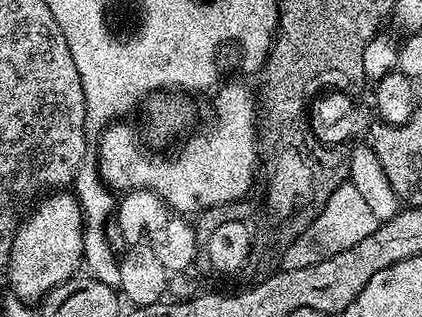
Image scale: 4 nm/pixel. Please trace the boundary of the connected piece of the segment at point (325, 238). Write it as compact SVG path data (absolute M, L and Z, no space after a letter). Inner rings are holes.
M347 180L330 194L326 206L323 207L311 226L288 244L280 259L280 269L286 271L312 268L318 262L336 253L341 253L343 250L348 250L355 243L368 238L377 229L379 223L380 221L374 216L356 186Z

